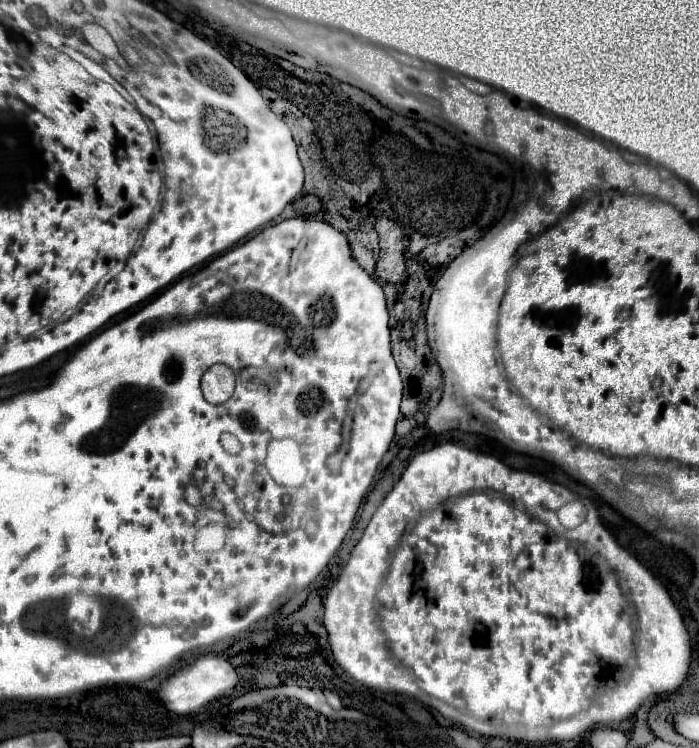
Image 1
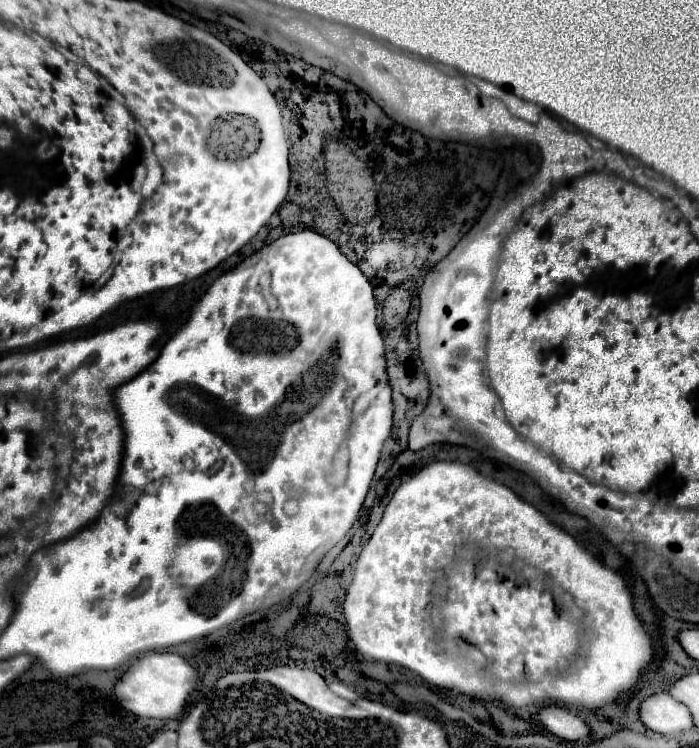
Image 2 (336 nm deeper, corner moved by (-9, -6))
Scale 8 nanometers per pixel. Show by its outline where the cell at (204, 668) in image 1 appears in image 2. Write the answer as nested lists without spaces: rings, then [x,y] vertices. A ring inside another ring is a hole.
[[[147,653],[135,661],[123,675],[121,683],[115,685],[117,701],[131,713],[141,717],[173,719],[183,711],[183,703],[193,693],[199,673],[181,655],[175,653]]]

